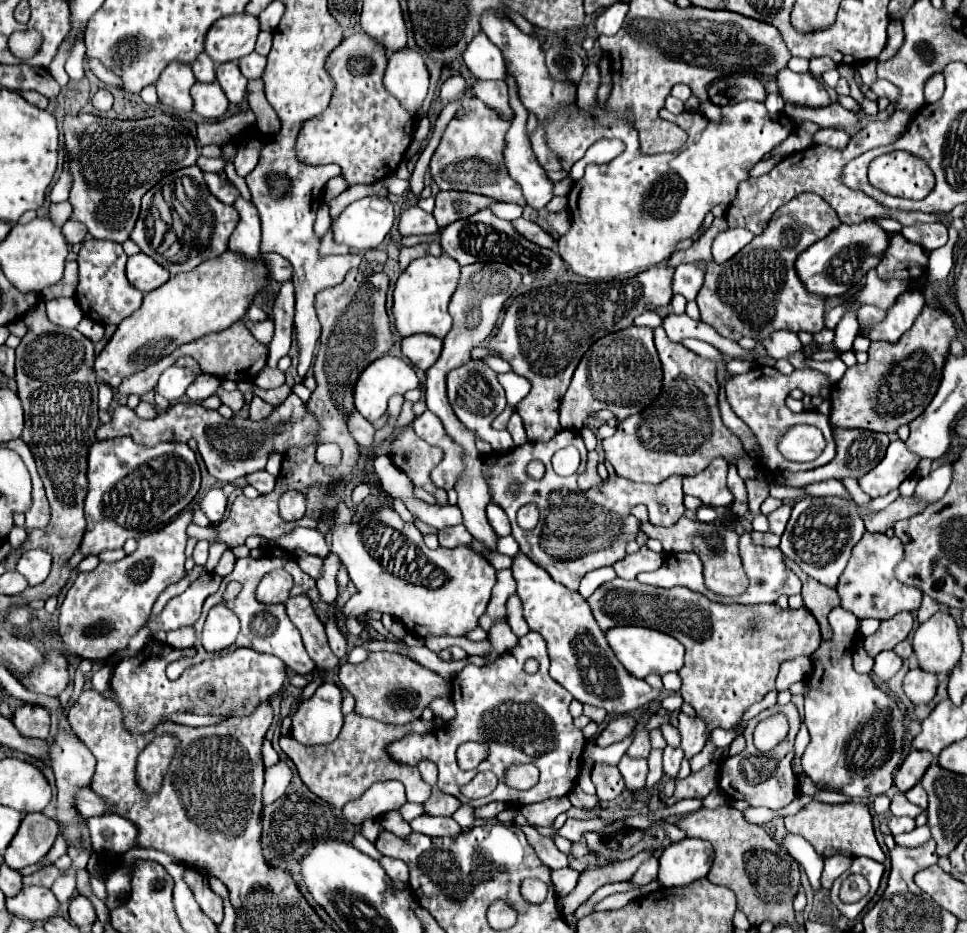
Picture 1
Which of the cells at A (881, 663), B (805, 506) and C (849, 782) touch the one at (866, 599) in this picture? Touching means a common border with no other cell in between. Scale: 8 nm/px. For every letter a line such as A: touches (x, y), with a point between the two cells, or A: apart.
A: apart
B: touches (849, 558)
C: touches (850, 612)

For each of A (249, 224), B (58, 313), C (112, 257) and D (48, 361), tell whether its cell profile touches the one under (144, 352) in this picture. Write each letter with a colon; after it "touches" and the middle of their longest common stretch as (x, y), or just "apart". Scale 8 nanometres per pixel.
A: touches (240, 255)
B: apart
C: touches (133, 312)
D: touches (94, 371)

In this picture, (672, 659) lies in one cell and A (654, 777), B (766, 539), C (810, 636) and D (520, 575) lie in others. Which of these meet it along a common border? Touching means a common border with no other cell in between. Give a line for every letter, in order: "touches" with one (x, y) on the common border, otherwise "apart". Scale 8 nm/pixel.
A: apart
B: apart
C: touches (656, 630)
D: touches (620, 660)

